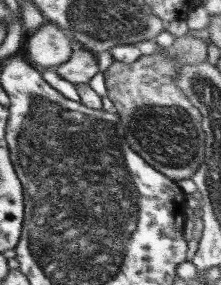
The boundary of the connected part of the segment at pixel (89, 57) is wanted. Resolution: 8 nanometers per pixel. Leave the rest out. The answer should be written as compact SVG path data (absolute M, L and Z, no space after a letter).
M79 49L73 53L69 62L55 68L56 72L74 84L88 84L99 73L99 65L95 53L87 49Z

